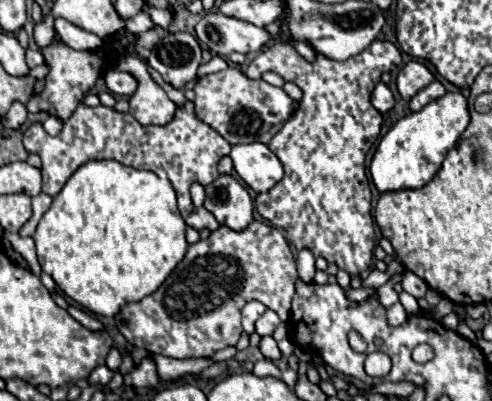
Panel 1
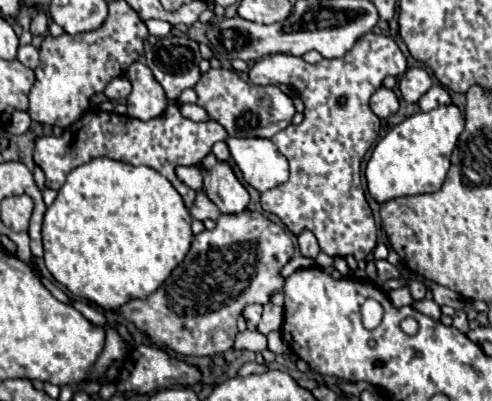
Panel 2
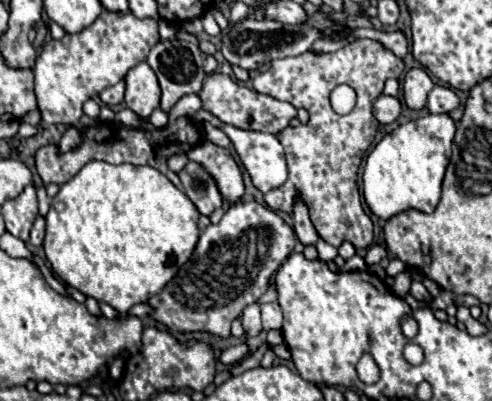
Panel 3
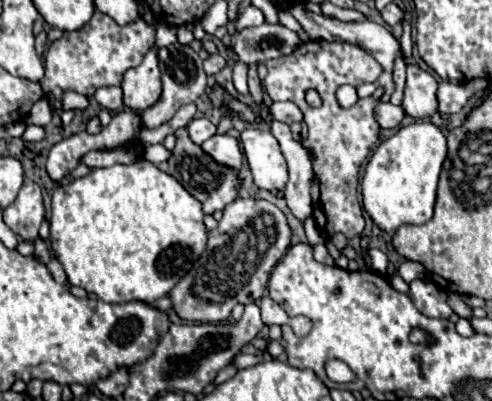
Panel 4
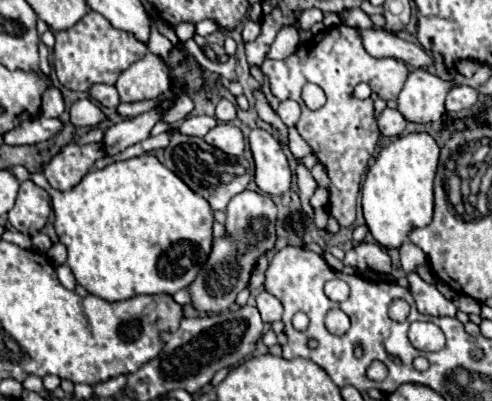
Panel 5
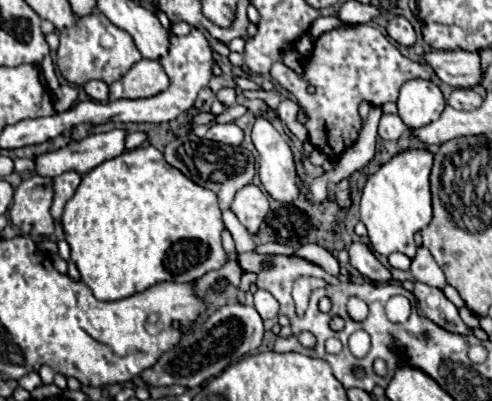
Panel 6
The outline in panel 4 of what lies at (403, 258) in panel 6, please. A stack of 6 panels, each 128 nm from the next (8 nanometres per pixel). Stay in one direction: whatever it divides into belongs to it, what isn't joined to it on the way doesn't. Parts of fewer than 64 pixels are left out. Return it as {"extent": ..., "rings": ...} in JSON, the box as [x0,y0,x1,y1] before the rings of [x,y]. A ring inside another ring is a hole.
{"extent":[410,278,452,318],"rings":[[[420,278],[410,282],[410,298],[416,304],[416,308],[424,314],[424,316],[432,316],[432,318],[448,318],[452,314],[452,308],[446,302],[446,292],[436,286],[434,282],[426,284]]]}

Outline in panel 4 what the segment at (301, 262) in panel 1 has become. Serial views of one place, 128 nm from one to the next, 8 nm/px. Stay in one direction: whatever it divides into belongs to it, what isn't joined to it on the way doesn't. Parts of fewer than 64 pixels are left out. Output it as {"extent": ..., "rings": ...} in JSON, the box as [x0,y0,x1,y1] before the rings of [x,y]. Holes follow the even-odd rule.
{"extent":[272,120,312,220],"rings":[[[272,120],[272,134],[278,140],[282,154],[288,162],[288,174],[290,180],[284,188],[284,198],[294,212],[296,218],[304,220],[312,216],[312,198],[310,198],[310,188],[312,188],[312,160],[306,152],[306,148],[296,140],[292,134],[290,126],[278,120]]]}

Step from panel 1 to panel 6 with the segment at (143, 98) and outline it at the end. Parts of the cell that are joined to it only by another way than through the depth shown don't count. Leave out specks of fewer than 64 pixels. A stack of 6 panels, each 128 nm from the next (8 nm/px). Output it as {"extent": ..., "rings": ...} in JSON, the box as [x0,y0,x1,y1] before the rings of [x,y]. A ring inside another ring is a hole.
{"extent":[108,58,168,100],"rings":[[[142,58],[120,80],[108,86],[108,100],[150,98],[168,88],[168,76],[160,62]]]}

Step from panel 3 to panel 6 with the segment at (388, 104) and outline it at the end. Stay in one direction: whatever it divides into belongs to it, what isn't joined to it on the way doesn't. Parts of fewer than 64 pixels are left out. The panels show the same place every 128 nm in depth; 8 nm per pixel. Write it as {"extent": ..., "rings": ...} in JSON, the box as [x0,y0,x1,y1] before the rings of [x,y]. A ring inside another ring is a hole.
{"extent":[378,114,408,140],"rings":[[[388,114],[380,118],[380,126],[378,126],[378,136],[382,140],[398,140],[404,132],[408,132],[406,124],[400,120],[398,114]]]}

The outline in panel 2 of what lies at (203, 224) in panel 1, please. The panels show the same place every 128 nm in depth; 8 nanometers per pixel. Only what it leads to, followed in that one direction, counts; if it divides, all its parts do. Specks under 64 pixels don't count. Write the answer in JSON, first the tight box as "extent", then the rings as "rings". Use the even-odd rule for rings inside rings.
{"extent":[190,190,220,220],"rings":[[[198,190],[198,192],[196,192],[196,200],[194,200],[192,208],[190,208],[190,214],[192,214],[196,220],[206,220],[206,218],[218,220],[220,210],[216,208],[216,204],[212,204],[212,200],[208,200],[208,196],[206,196],[204,190]]]}

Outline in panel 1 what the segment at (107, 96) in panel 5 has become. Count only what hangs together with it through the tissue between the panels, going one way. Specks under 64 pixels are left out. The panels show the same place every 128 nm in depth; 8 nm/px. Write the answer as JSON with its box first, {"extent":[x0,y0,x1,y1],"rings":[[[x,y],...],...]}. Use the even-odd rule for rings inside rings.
{"extent":[104,70,138,96],"rings":[[[108,70],[104,74],[104,80],[106,80],[108,90],[118,96],[132,96],[132,92],[138,86],[134,76],[130,76],[128,72],[120,72],[120,70]]]}

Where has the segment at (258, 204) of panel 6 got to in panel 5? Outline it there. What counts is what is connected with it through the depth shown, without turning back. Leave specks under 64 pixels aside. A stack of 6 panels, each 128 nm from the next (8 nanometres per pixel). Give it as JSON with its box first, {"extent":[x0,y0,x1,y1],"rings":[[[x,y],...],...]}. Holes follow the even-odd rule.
{"extent":[190,190,276,314],"rings":[[[244,190],[230,200],[226,210],[226,236],[214,240],[208,262],[200,270],[198,278],[190,284],[194,308],[208,314],[218,314],[234,304],[236,294],[248,286],[250,274],[258,264],[260,254],[268,252],[276,242],[276,214],[276,204],[268,194]]]}

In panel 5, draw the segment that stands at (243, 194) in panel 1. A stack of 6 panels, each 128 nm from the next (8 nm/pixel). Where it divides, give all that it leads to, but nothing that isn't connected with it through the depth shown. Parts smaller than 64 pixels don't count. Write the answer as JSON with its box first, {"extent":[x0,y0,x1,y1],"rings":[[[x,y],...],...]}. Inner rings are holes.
{"extent":[204,122,244,156],"rings":[[[220,122],[218,126],[214,126],[204,140],[216,148],[220,148],[226,154],[232,156],[242,156],[244,152],[244,136],[242,130],[230,122]]]}

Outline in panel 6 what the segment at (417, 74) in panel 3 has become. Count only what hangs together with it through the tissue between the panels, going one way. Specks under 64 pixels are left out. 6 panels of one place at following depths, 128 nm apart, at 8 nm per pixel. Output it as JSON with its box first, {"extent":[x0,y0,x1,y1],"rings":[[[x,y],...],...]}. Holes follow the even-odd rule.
{"extent":[396,78,446,128],"rings":[[[416,78],[408,80],[400,88],[396,106],[398,106],[398,116],[408,128],[422,128],[434,122],[442,114],[446,102],[440,88],[434,82]]]}

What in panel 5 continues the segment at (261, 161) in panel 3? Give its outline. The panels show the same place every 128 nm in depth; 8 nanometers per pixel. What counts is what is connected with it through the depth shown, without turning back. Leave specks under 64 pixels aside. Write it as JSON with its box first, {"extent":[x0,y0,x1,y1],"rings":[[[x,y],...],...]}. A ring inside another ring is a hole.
{"extent":[250,128,292,196],"rings":[[[256,128],[250,134],[250,148],[256,164],[256,184],[270,196],[282,196],[292,186],[292,170],[280,142],[266,130]]]}

